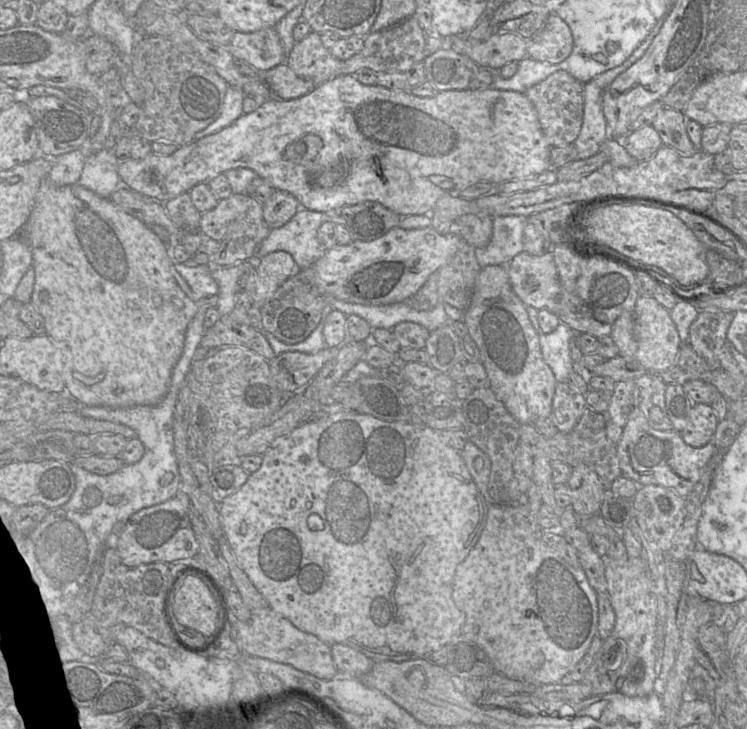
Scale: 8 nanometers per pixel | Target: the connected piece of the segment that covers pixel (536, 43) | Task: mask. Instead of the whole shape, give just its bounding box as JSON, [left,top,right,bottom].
[527,13,573,64]

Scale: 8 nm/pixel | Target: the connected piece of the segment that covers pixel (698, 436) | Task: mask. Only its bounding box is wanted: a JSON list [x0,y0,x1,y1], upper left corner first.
[680,404,719,447]

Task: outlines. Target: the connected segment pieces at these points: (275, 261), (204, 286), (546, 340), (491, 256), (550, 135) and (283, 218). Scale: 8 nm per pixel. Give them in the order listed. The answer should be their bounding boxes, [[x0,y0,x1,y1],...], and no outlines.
[[253,251,301,307],[174,237,219,302],[539,321,581,383],[474,215,527,268],[525,71,584,147],[262,191,301,229]]

